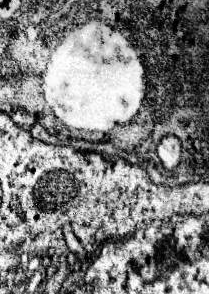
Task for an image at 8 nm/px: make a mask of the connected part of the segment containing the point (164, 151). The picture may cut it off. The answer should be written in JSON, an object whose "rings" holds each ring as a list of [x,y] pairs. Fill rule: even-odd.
{"rings":[[[167,134],[157,144],[157,154],[167,172],[173,172],[181,160],[181,142],[173,134]]]}

